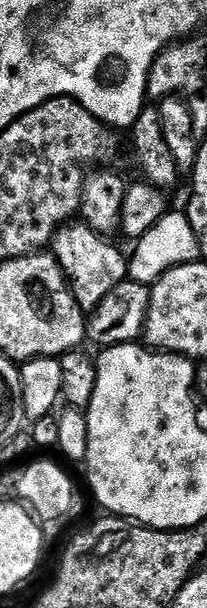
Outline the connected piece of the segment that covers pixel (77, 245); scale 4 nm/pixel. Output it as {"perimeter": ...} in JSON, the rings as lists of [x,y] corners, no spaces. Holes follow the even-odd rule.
{"perimeter":[[[75,220],[60,226],[53,239],[53,253],[59,260],[59,267],[67,278],[71,295],[84,312],[95,310],[120,284],[128,281],[129,262],[111,240],[92,230],[82,221]],[[80,222],[80,223],[79,223]]]}

